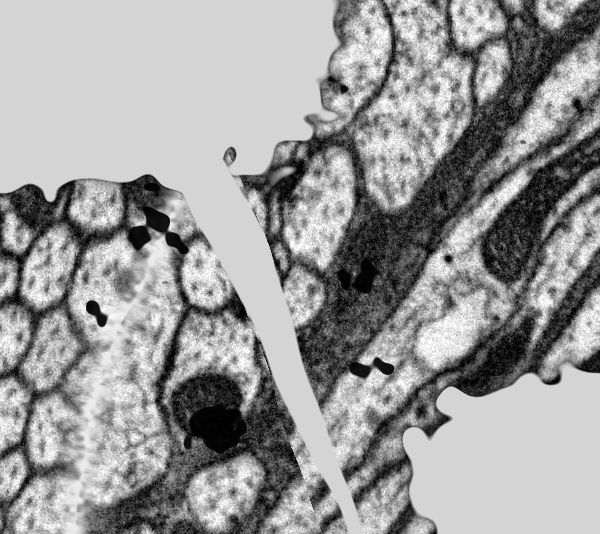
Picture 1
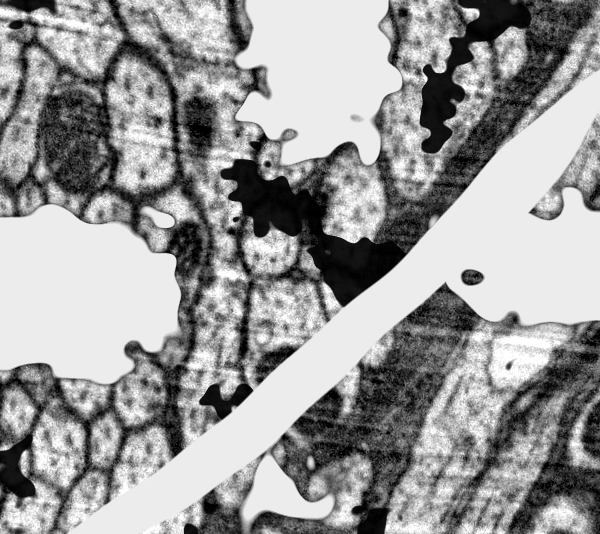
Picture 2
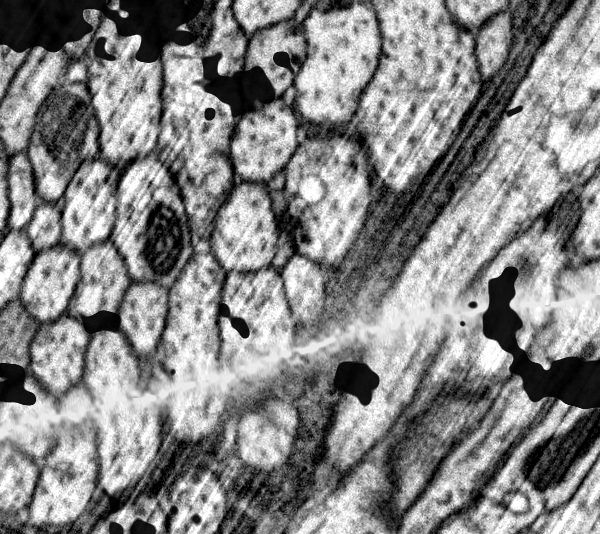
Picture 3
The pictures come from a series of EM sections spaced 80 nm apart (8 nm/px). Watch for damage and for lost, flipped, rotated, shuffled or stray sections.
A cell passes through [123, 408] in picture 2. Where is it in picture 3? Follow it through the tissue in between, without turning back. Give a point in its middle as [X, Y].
[110, 369]

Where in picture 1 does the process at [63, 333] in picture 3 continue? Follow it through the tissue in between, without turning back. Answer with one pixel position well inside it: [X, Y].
[0, 416]

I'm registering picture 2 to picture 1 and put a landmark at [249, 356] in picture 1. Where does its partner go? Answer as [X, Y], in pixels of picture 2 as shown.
[313, 322]

